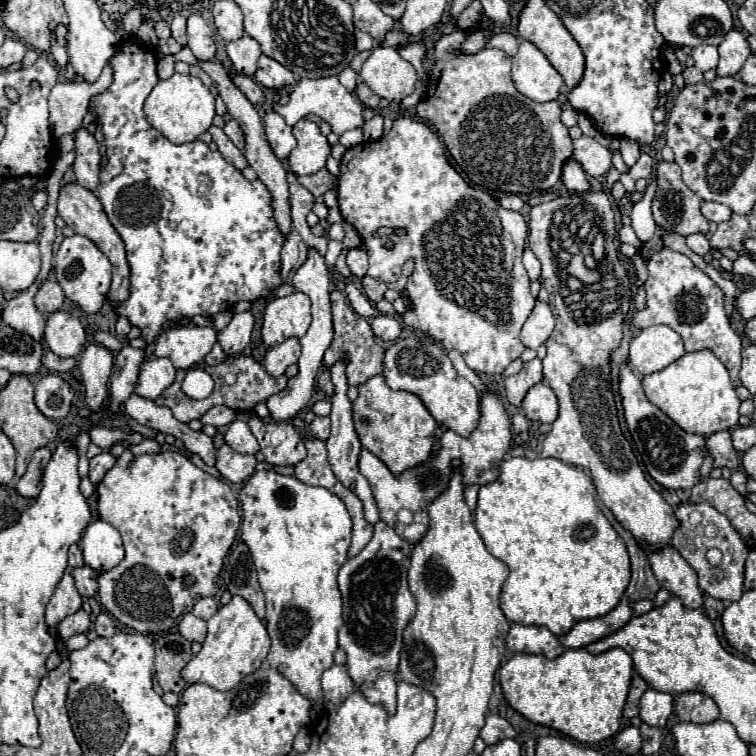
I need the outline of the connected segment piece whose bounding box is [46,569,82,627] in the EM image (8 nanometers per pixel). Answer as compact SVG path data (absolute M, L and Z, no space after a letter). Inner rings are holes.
M70 569L64 573L62 581L58 583L50 603L46 605L46 623L50 627L58 625L64 617L76 613L82 607L82 599L74 587L74 577L70 573Z

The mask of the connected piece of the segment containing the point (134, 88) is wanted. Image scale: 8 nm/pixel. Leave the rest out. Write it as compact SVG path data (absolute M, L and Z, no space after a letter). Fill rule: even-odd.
M128 37L126 41L122 41L118 45L118 51L110 57L110 67L112 67L112 85L100 93L94 95L90 99L88 109L96 115L98 123L102 125L102 133L104 133L104 141L106 141L106 153L108 153L108 165L102 169L100 173L100 185L96 189L98 199L104 205L104 211L110 219L110 223L114 225L114 229L120 233L124 245L126 245L126 257L130 263L130 295L126 301L122 301L118 305L118 309L114 309L116 315L124 315L128 317L130 325L138 327L142 331L142 339L146 343L156 341L158 331L164 327L166 321L170 319L180 319L180 317L194 317L194 315L204 315L204 317L214 317L220 311L232 309L238 301L246 299L246 301L256 301L260 297L268 297L280 283L280 249L282 243L286 241L284 233L278 229L276 221L274 221L274 209L272 209L272 195L268 191L268 187L262 181L248 181L234 165L230 165L228 161L224 161L224 157L218 151L210 151L210 147L202 141L192 141L192 143L184 143L184 145L174 145L170 143L164 135L160 135L156 129L152 129L152 125L146 121L144 117L144 101L150 95L150 91L154 89L154 85L158 83L158 73L156 73L156 63L158 63L158 55L156 49L146 47L142 43L138 43L134 37Z

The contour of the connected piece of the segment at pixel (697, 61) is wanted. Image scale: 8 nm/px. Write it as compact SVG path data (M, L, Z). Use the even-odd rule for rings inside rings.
M712 45L694 47L692 57L694 57L694 67L700 69L700 71L716 69L716 65L718 65L718 49L712 47Z

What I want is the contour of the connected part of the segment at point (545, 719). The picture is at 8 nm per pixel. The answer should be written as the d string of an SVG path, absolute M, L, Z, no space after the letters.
M568 649L556 659L546 659L544 655L526 655L518 653L510 661L500 667L500 683L504 689L506 701L532 723L540 723L562 731L564 735L580 741L580 743L598 743L612 737L620 729L620 717L626 703L628 687L632 681L632 657L624 649L608 649L604 653L590 653L586 649Z

